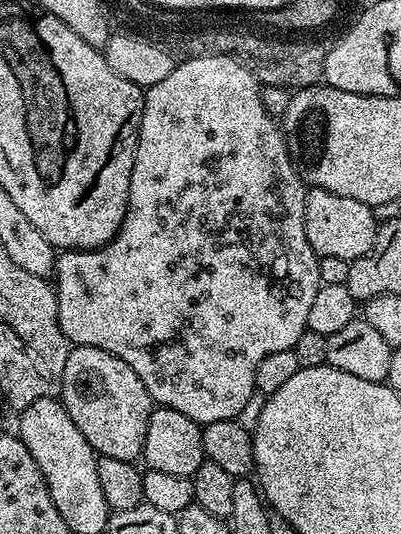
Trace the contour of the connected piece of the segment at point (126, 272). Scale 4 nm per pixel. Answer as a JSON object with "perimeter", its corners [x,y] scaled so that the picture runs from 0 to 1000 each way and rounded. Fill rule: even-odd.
{"perimeter":[[[501,101],[494,109],[464,110],[429,129],[424,142],[414,142],[414,150],[394,150],[394,157],[367,163],[359,170],[359,200],[354,202],[354,225],[349,227],[349,253],[344,255],[344,270],[339,272],[334,322],[324,330],[319,388],[314,390],[314,404],[304,412],[294,434],[262,461],[247,461],[239,468],[162,468],[140,485],[135,541],[140,560],[145,562],[145,607],[162,629],[170,631],[172,642],[180,648],[254,652],[264,659],[294,667],[294,674],[314,674],[314,682],[324,682],[324,689],[334,689],[334,697],[344,697],[344,712],[354,712],[364,734],[389,760],[434,764],[434,772],[454,772],[454,779],[474,779],[474,787],[501,794],[541,790],[544,787],[596,785],[603,762],[613,758],[613,749],[623,749],[623,742],[638,732],[638,691],[643,689],[643,682],[653,682],[653,674],[663,674],[663,667],[676,667],[681,659],[736,655],[743,644],[743,629],[753,629],[753,622],[768,616],[773,577],[783,571],[783,554],[793,554],[803,534],[793,517],[798,483],[783,472],[783,464],[773,464],[773,449],[763,449],[763,419],[758,418],[758,365],[763,350],[728,305],[728,294],[718,283],[718,262],[701,230],[681,215],[668,213],[653,195],[651,167],[653,163],[641,154],[638,144],[601,116],[586,116],[566,101]]]}

